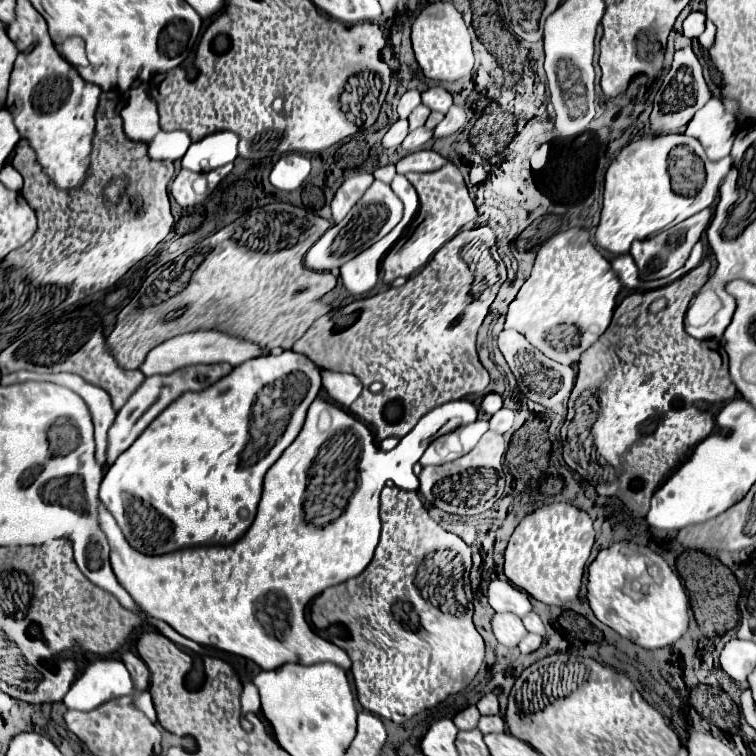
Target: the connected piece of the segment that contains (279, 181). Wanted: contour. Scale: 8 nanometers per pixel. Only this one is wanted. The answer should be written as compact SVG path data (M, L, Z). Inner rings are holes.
M292 152L292 154L282 156L274 164L274 168L270 172L270 182L278 190L292 192L302 186L302 182L306 180L308 174L310 174L310 158L306 158L304 154Z

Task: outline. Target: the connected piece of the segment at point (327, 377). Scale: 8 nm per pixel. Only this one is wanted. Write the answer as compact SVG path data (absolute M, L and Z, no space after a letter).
M325 371L322 381L329 397L345 409L349 408L350 404L362 394L362 382L354 374Z

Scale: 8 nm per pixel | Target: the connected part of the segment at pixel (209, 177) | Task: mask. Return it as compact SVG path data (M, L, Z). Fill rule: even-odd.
M226 164L222 168L216 168L216 170L204 172L204 174L182 168L178 172L178 176L174 178L170 192L178 206L182 206L182 208L198 206L212 194L212 190L220 184L220 180L230 174L230 170L232 170L232 164Z

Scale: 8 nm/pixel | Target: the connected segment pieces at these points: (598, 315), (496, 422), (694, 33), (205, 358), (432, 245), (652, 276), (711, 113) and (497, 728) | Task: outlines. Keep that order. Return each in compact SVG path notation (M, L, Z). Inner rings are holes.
M570 228L558 232L540 246L530 278L508 306L506 328L514 328L524 334L524 338L532 346L540 348L540 352L544 352L548 358L560 364L574 364L578 362L580 354L610 326L620 288L622 284L616 272L612 270L610 262L594 248L588 230ZM558 324L580 328L580 338L574 338L574 348L564 348L560 352L552 346L546 348L546 334Z
M500 410L498 414L494 414L492 416L492 420L490 420L490 428L494 430L494 432L500 432L500 434L504 434L510 426L512 426L512 412L510 410Z
M692 12L684 20L684 36L686 38L698 38L704 32L704 22L706 22L706 16L702 12Z
M198 330L198 332L190 332L190 334L180 334L176 338L170 338L162 344L158 344L156 348L152 348L146 356L146 360L142 362L140 370L144 376L154 376L154 374L172 374L174 370L180 370L184 366L192 366L192 364L218 364L218 362L228 362L232 366L238 366L254 356L260 356L260 348L256 344L250 344L242 338L234 338L228 336L224 332L218 330Z
M446 162L440 170L434 170L434 172L406 174L406 178L418 192L418 198L420 198L420 212L418 214L420 214L422 222L416 226L416 230L412 232L412 236L404 244L398 244L400 240L396 240L390 246L390 252L382 260L382 272L384 272L382 280L384 280L384 284L390 284L398 276L408 278L416 270L424 268L428 264L428 260L448 240L452 240L464 224L468 224L476 216L476 206L474 206L474 202L472 202L472 198L468 194L464 178L462 178L460 170L452 162ZM396 244L398 244L398 250L394 250Z
M704 208L702 212L682 220L682 224L676 224L674 228L668 228L664 232L660 232L658 236L650 238L650 240L640 240L634 242L630 248L630 254L636 262L636 266L640 268L640 276L642 280L656 280L656 278L664 278L672 272L676 272L678 268L682 268L682 264L688 260L692 246L700 240L702 232L706 230L708 222L712 218L712 208Z
M710 100L688 122L686 136L696 138L706 150L708 160L718 162L732 150L736 138L736 118L724 112L720 100Z
M482 716L478 722L478 730L482 734L504 732L504 720L502 720L502 716Z

